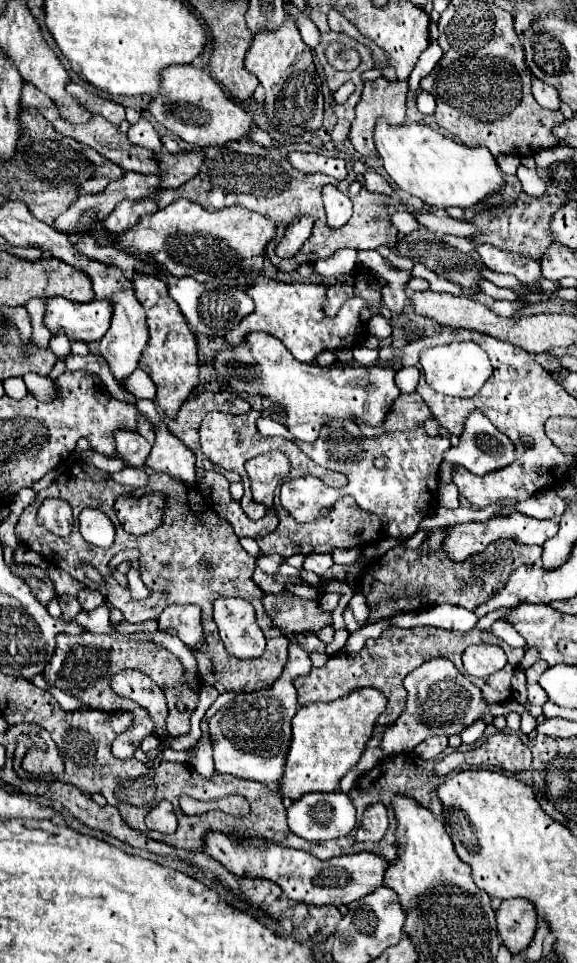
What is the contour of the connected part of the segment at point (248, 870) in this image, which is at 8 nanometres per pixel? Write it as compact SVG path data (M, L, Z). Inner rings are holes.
M210 832L206 836L206 846L202 850L208 852L214 860L218 860L236 876L268 878L276 882L288 898L314 906L328 906L328 904L342 906L366 896L368 892L374 892L384 884L384 872L388 868L388 860L382 860L382 856L378 858L372 852L318 860L306 854L304 850L278 846L274 842L266 842L260 838L238 840L222 832Z

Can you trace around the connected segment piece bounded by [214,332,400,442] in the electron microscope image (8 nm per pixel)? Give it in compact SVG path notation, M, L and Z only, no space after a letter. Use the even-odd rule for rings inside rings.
M252 332L244 344L240 346L228 346L226 350L220 350L214 358L214 368L222 376L230 376L228 384L236 392L246 392L246 394L262 394L272 400L272 404L284 408L286 412L286 426L288 430L304 442L314 442L318 438L320 426L330 420L330 418L350 418L350 420L364 420L370 426L376 426L376 412L388 410L388 406L398 398L400 390L394 384L394 370L390 368L320 368L314 364L304 364L298 362L294 356L290 356L290 350L278 342L274 336L264 334L264 332Z

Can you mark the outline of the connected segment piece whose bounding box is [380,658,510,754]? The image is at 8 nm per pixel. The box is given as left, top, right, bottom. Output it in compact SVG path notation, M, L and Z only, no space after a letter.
M434 658L414 668L406 676L404 688L408 690L406 708L402 716L396 720L396 724L392 724L382 734L380 742L380 750L388 754L412 752L420 742L424 742L430 736L460 734L466 726L480 720L484 712L490 712L492 716L506 716L510 712L506 704L486 704L482 700L482 692L466 676L458 672L452 660L446 658Z

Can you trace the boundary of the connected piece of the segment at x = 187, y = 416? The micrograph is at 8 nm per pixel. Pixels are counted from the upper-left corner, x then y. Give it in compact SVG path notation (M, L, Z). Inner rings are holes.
M200 392L198 396L192 396L192 398L188 398L182 404L182 408L180 408L180 412L178 412L176 418L164 416L162 420L166 420L166 426L170 428L170 432L174 432L174 436L180 438L194 452L194 456L196 456L196 468L220 472L220 474L226 476L228 482L240 482L238 474L220 470L216 464L212 464L210 460L206 460L204 454L202 454L202 450L200 450L198 428L200 428L200 422L204 418L204 414L210 412L210 410L240 414L240 412L248 412L250 404L242 396L238 396L234 392Z

